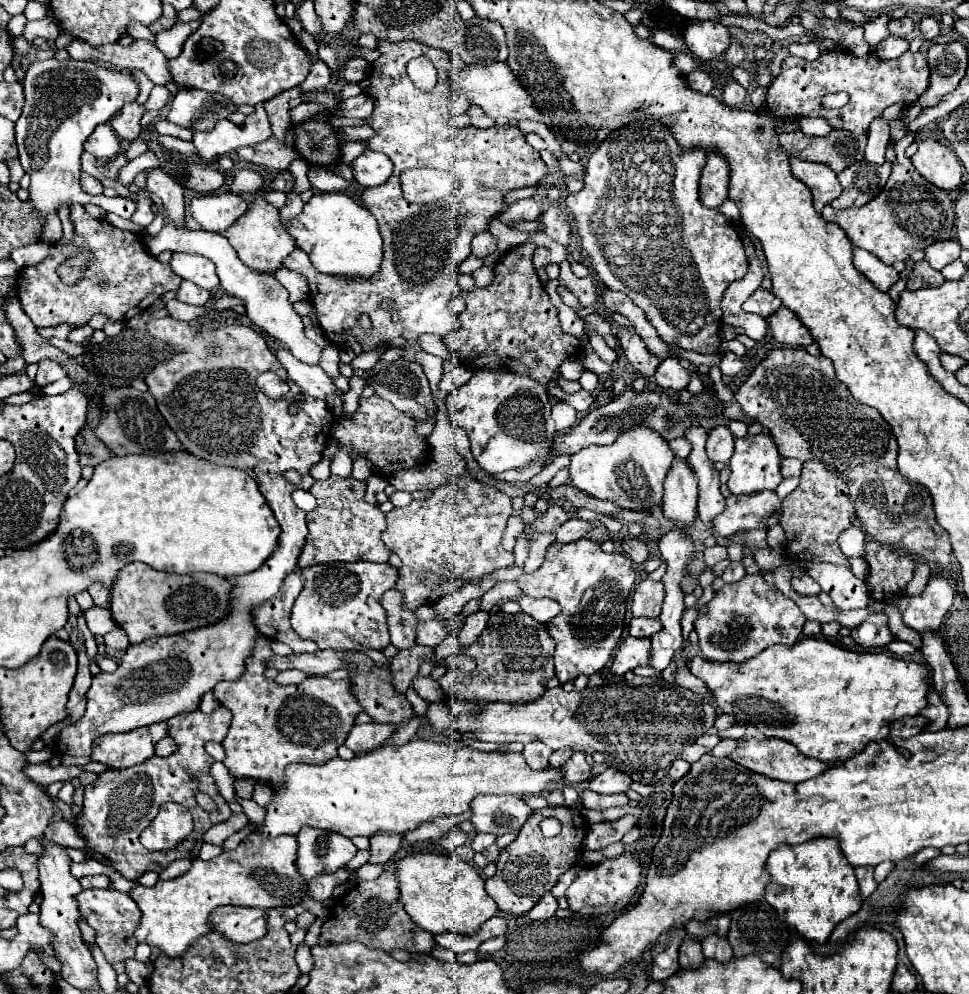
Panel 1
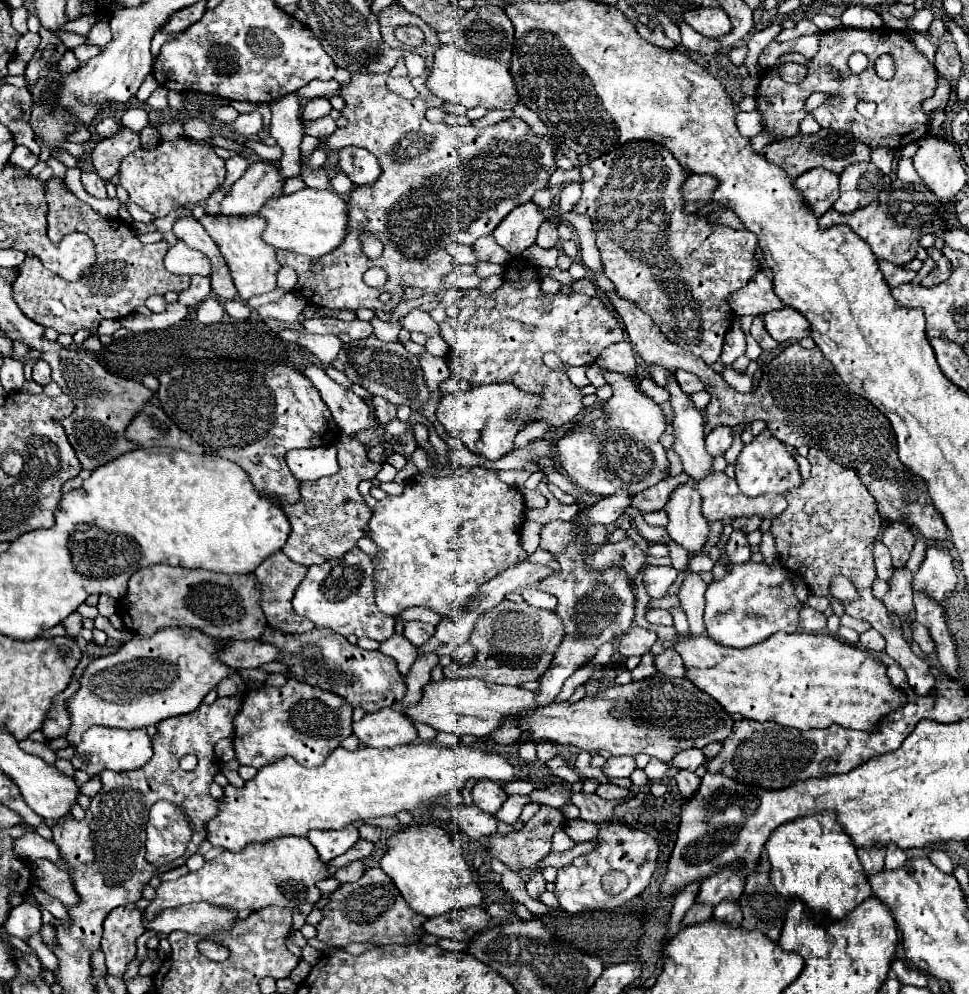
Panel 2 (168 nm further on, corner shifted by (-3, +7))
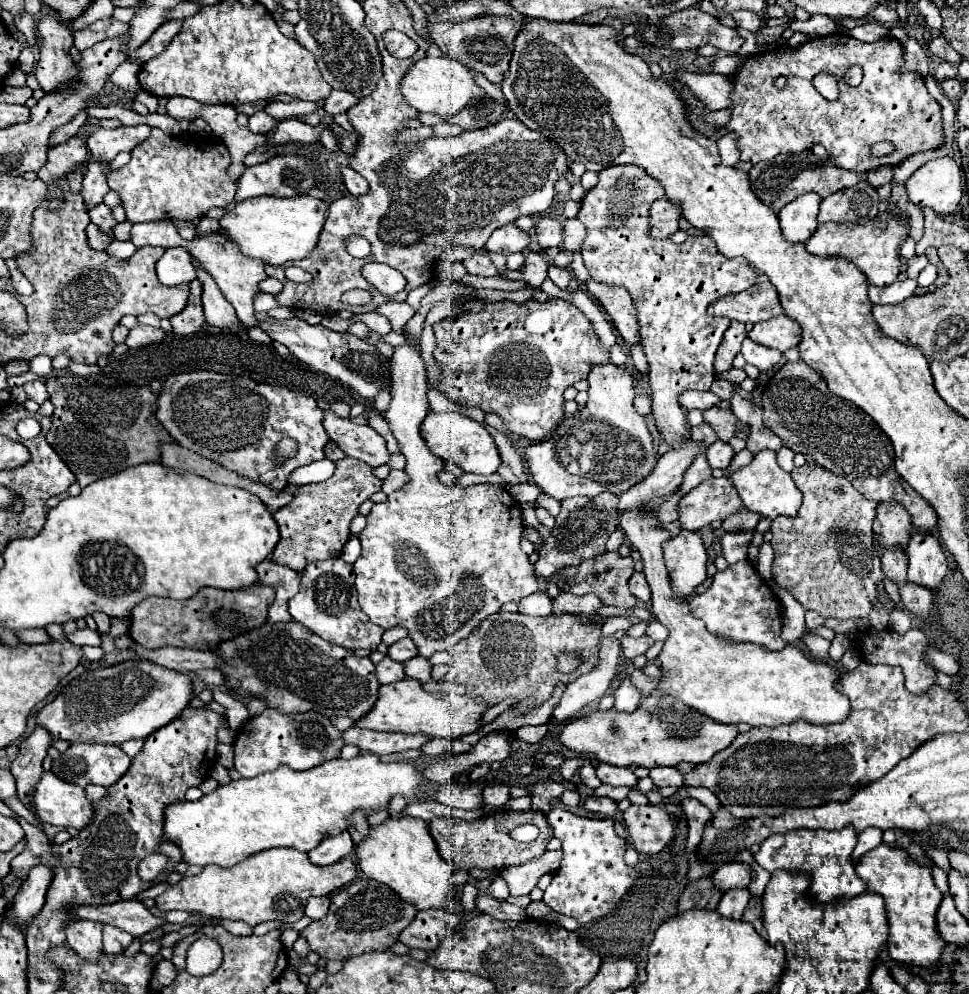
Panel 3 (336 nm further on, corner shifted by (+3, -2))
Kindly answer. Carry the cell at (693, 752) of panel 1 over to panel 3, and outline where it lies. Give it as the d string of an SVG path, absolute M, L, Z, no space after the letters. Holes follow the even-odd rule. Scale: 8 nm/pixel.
M655 767L649 773L651 781L655 783L655 787L667 787L667 785L675 785L681 787L683 785L683 773L679 773L675 767Z

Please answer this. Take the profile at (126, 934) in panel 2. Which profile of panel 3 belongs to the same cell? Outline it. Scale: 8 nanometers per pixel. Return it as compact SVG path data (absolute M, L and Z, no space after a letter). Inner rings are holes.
M105 925L103 929L103 949L107 953L121 953L127 949L127 945L133 941L133 937L121 929L115 929L111 925Z

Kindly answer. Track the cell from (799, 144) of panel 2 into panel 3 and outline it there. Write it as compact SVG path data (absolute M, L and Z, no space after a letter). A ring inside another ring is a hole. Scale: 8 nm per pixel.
M807 151L807 153L785 153L779 157L773 157L771 161L759 161L751 167L749 171L749 181L751 181L751 189L753 193L757 193L759 201L763 201L765 205L771 205L771 209L775 213L781 211L781 207L785 207L787 203L791 203L793 199L797 199L803 193L817 193L821 199L825 199L827 195L839 191L839 189L847 189L851 185L857 185L859 181L865 179L865 173L851 173L845 169L833 169L835 165L831 163L831 159L825 161L825 165L817 163L817 157Z

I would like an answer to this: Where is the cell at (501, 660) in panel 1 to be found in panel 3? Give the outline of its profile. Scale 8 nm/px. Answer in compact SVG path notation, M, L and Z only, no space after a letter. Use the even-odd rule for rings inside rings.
M499 611L487 617L471 637L459 641L449 649L451 663L445 681L455 681L467 687L471 697L483 699L487 707L501 703L507 697L515 697L517 703L533 699L533 705L549 701L553 689L563 683L571 683L573 677L589 673L599 663L599 639L603 621L573 617L573 615L549 615L549 617L527 617L521 613ZM565 649L579 651L585 661L573 673L559 673L555 669L557 653Z

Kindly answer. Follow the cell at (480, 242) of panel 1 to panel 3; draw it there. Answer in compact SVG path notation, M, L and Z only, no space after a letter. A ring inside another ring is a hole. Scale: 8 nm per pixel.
M485 251L475 255L475 257L471 257L471 259L467 259L463 265L467 267L467 271L471 275L481 275L481 277L493 277L493 275L497 275L495 265L491 263L491 259L489 259L489 255Z

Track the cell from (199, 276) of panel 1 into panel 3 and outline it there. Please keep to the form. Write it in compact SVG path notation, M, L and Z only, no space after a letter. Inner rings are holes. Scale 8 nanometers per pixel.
M179 247L167 249L163 257L157 261L157 277L167 287L193 281L197 277L197 271L191 263L191 255Z

